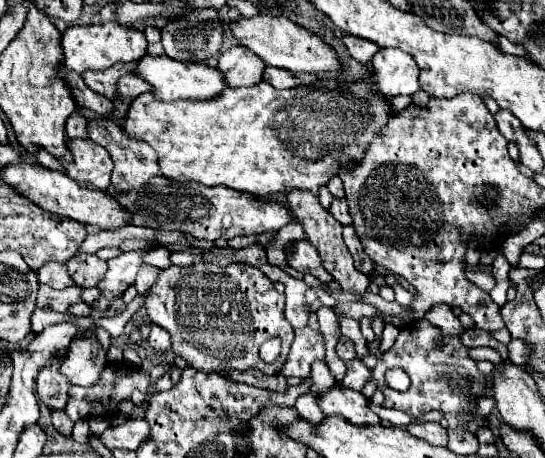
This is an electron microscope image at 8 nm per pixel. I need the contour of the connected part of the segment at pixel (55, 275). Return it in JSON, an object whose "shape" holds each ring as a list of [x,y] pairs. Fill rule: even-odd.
{"shape":[[[47,262],[47,266],[39,268],[35,274],[37,274],[39,284],[45,284],[45,286],[51,286],[51,288],[57,288],[57,290],[73,284],[73,280],[67,274],[67,266],[57,264],[57,262]]]}

